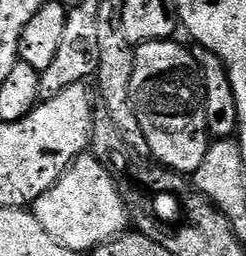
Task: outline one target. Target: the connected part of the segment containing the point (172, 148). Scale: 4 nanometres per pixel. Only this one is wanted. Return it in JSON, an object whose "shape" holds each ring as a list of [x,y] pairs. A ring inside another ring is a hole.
{"shape":[[[173,39],[157,40],[135,47],[130,101],[150,147],[149,155],[163,168],[192,174],[204,162],[212,137],[204,110],[202,72],[193,51],[174,43]]]}

